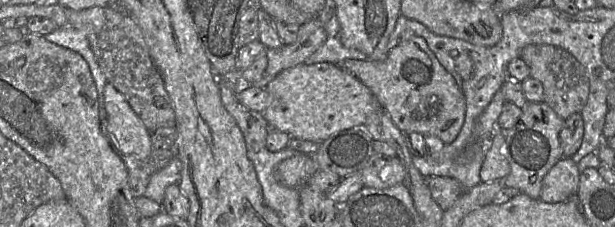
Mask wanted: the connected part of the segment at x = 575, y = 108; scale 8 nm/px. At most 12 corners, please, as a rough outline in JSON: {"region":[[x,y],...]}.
{"region":[[528,45],[520,59],[563,120],[589,96],[586,70],[569,52]]}

